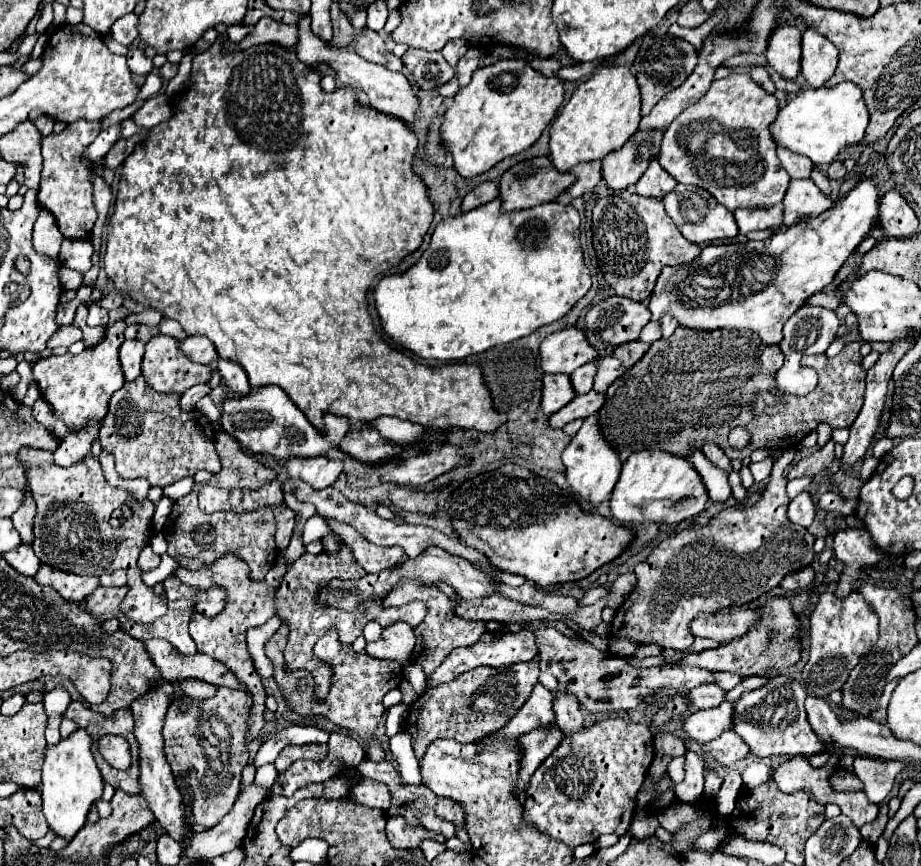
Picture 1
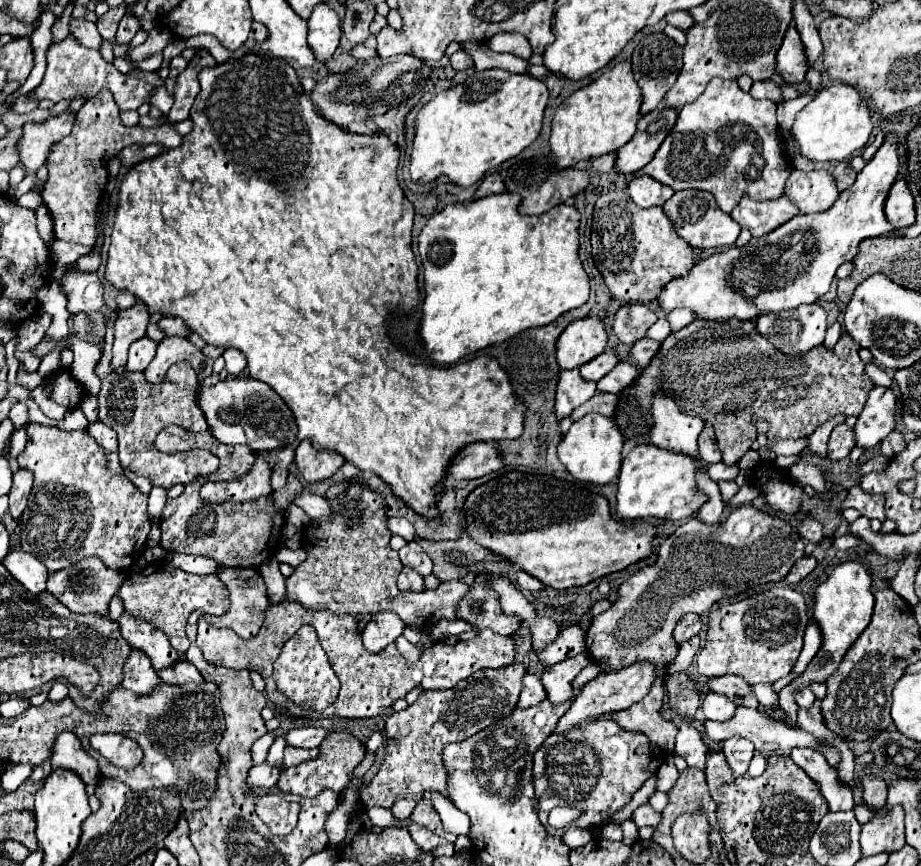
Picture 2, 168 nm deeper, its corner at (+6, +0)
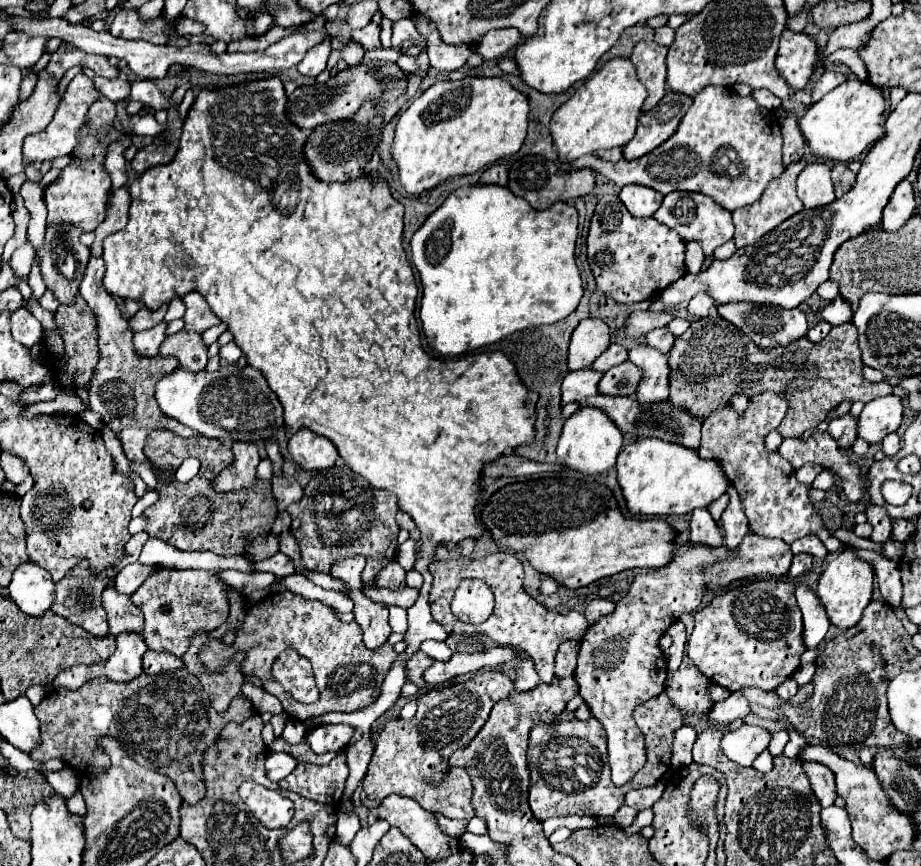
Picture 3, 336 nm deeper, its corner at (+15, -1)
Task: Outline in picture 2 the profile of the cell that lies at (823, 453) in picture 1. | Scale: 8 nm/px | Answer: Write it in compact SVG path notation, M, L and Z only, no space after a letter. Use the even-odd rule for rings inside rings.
M837 425L831 433L831 439L829 439L829 453L827 457L837 461L837 459L845 459L851 449L855 447L855 437L853 437L853 427L849 425Z

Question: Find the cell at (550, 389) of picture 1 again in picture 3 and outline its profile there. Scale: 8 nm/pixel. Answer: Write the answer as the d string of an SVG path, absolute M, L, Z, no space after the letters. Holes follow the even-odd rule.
M576 370L568 372L562 380L562 406L570 402L582 402L590 396L596 396L596 384L602 378L600 372L594 370Z

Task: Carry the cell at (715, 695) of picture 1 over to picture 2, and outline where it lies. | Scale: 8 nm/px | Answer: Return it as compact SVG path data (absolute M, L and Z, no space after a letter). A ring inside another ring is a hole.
M707 693L703 697L703 713L711 721L729 721L729 717L733 717L735 709L737 709L737 705L733 705L733 701L729 701L729 697L725 697L725 695Z

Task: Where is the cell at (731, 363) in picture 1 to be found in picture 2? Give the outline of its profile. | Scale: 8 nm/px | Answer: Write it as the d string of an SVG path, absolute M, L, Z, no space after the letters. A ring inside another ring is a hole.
M731 317L729 321L695 319L685 329L671 333L661 343L659 353L653 357L649 367L639 375L635 385L631 385L627 391L621 393L621 401L615 413L615 423L619 425L621 433L627 439L635 435L645 437L653 425L649 409L651 409L653 391L657 387L663 387L665 393L669 393L683 411L687 401L689 403L699 401L699 411L703 411L703 401L707 401L707 421L713 425L715 435L721 437L717 445L723 451L723 463L735 465L751 449L751 443L757 439L757 429L751 423L751 417L763 417L771 423L769 441L807 437L821 423L829 421L837 413L859 417L861 409L865 407L869 389L875 387L875 383L865 375L865 363L859 359L859 349L861 345L857 345L857 341L849 337L849 333L841 333L833 349L825 345L817 345L809 349L809 353L797 353L793 357L769 345L769 341L765 341L765 337L759 335L753 321L739 321L735 317Z

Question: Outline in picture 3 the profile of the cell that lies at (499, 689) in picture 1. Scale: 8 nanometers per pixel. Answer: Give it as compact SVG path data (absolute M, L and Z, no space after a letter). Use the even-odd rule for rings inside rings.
M488 670L476 672L474 678L452 684L440 692L432 690L416 698L418 712L412 722L390 720L376 738L376 748L368 764L368 772L360 784L362 804L376 806L390 794L400 794L416 800L424 810L438 812L446 818L472 818L472 782L462 768L448 768L448 758L454 750L464 748L472 736L484 726L492 706L504 700L514 690L506 672Z

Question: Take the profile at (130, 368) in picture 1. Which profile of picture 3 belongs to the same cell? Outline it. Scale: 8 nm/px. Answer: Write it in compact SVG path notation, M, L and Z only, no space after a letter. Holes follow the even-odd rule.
M160 322L158 326L154 326L150 330L134 334L132 342L134 342L136 354L140 354L140 356L156 356L162 340L166 338L164 330L166 330L166 322Z

